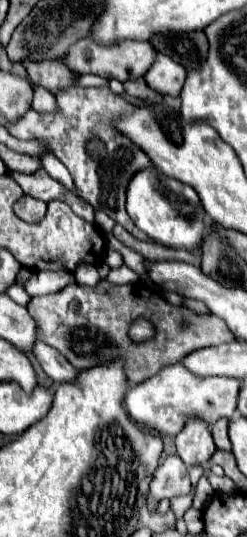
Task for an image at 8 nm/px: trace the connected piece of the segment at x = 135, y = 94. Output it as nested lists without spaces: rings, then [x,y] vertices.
[[[143,76],[137,78],[137,80],[123,82],[123,86],[125,86],[125,94],[127,94],[127,98],[131,98],[131,100],[148,99],[151,100],[153,104],[162,103],[162,96],[147,86],[147,82],[145,82]]]

